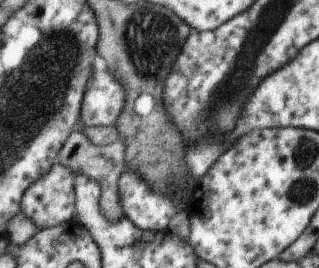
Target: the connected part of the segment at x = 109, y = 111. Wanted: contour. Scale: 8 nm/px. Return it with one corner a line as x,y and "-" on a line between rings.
107,70
95,72
93,85
82,99
78,127
113,127
125,101
123,86

